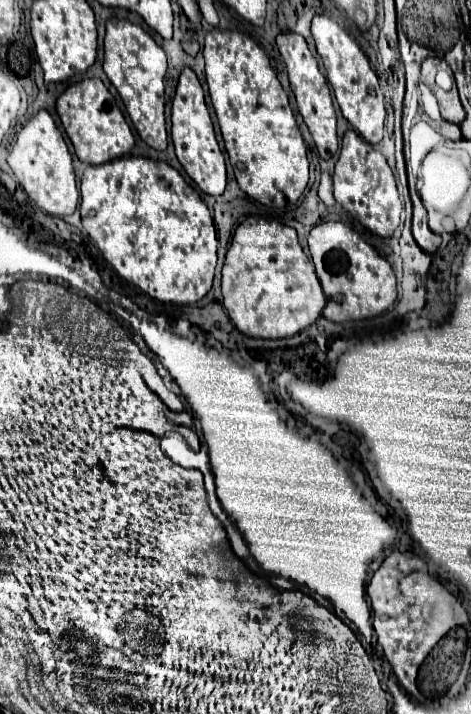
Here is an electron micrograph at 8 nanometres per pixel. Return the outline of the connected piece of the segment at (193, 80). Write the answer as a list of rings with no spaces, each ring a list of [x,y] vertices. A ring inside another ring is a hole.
[[[182,69],[178,79],[176,95],[172,101],[172,141],[178,161],[192,177],[192,181],[200,187],[200,191],[214,197],[222,195],[226,187],[226,161],[214,135],[214,125],[204,101],[202,85],[192,69]]]

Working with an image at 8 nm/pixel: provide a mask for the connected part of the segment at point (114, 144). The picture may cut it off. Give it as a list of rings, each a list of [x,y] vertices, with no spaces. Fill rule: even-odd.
[[[82,79],[80,83],[68,87],[56,101],[60,121],[74,145],[78,159],[86,165],[102,165],[118,159],[132,151],[134,135],[126,123],[122,111],[118,109],[114,97],[100,79]]]

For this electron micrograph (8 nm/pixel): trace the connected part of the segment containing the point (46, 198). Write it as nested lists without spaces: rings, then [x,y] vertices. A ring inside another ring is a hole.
[[[42,109],[38,115],[34,115],[18,133],[16,143],[8,155],[8,165],[12,167],[18,183],[24,187],[28,197],[46,213],[56,217],[72,215],[80,201],[76,173],[72,167],[72,155],[68,151],[68,145],[52,119],[52,115]]]

